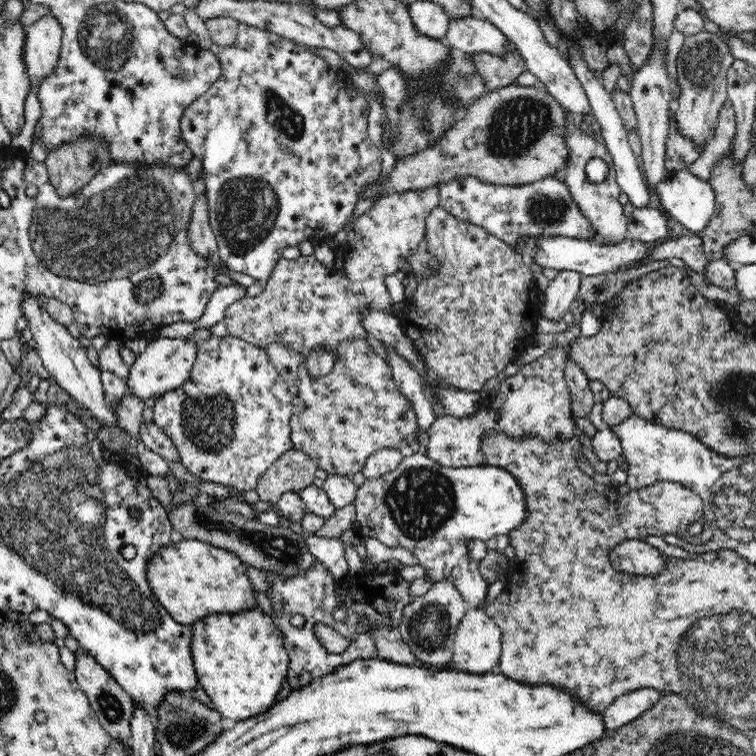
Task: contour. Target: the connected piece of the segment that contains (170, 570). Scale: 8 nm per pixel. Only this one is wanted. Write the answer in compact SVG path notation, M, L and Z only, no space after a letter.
M181 539L172 543L168 548L162 548L150 562L148 562L148 584L162 606L180 624L192 625L200 622L206 616L214 614L240 614L246 610L258 607L258 597L252 579L248 577L248 568L244 561L232 551L212 546L201 540Z

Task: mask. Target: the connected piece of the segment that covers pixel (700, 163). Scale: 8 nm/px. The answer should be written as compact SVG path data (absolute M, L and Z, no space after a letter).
M727 100L720 108L718 124L711 142L700 156L689 162L683 170L698 173L704 176L730 146L734 135L736 135L736 113L730 100Z

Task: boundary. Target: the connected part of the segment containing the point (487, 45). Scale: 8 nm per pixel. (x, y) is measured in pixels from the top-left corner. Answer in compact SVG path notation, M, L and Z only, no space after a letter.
M479 14L460 20L451 18L445 42L450 48L461 50L465 55L486 53L504 58L513 50L509 38Z

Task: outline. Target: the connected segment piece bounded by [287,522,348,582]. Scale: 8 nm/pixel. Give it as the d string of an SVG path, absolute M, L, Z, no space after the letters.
M288 523L290 531L302 535L310 552L321 562L334 577L340 582L347 576L348 563L346 563L346 548L348 544L340 538L328 538L328 536L316 536L315 533L307 532L301 524Z

